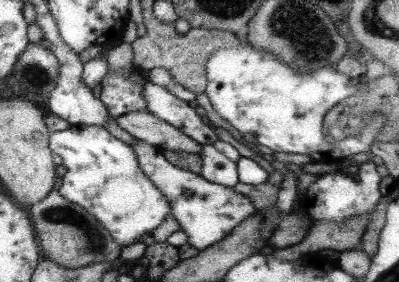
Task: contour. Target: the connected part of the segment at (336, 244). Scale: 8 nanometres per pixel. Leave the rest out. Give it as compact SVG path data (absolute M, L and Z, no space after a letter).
M373 209L364 215L353 215L344 221L319 221L310 225L298 243L269 252L276 259L292 261L300 257L318 257L326 249L337 252L358 249L362 232L372 212Z

